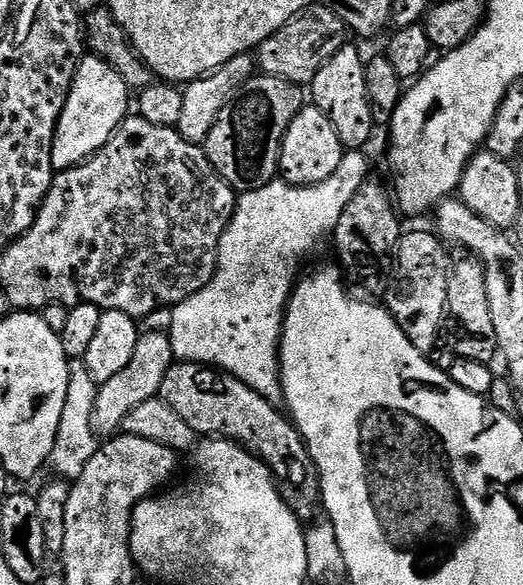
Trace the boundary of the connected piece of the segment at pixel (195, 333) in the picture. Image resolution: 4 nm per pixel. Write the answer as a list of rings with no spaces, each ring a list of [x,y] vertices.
[[[347,149],[339,163],[339,171],[331,179],[323,179],[318,185],[288,185],[274,179],[250,193],[242,193],[237,199],[237,209],[229,226],[223,231],[217,248],[217,267],[213,278],[195,295],[172,306],[168,314],[167,332],[177,361],[193,361],[220,372],[229,373],[235,379],[247,383],[251,391],[263,395],[272,405],[280,406],[281,396],[281,328],[285,322],[285,310],[293,296],[295,276],[302,272],[301,264],[317,249],[317,244],[332,234],[339,223],[339,215],[347,211],[347,203],[355,199],[355,191],[363,187],[370,176],[369,165],[357,161],[358,150]]]

